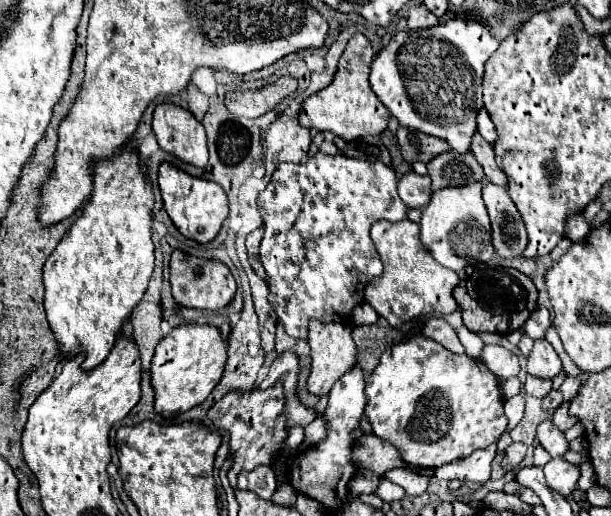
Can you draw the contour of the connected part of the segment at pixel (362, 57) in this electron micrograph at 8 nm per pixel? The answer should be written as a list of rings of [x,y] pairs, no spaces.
[[[354,34],[344,54],[340,56],[332,84],[304,100],[300,110],[300,126],[314,128],[318,132],[332,132],[348,142],[362,136],[382,134],[388,126],[390,114],[388,108],[382,106],[382,102],[376,98],[368,82],[372,58],[374,58],[374,50],[370,46],[370,40],[364,34]]]

